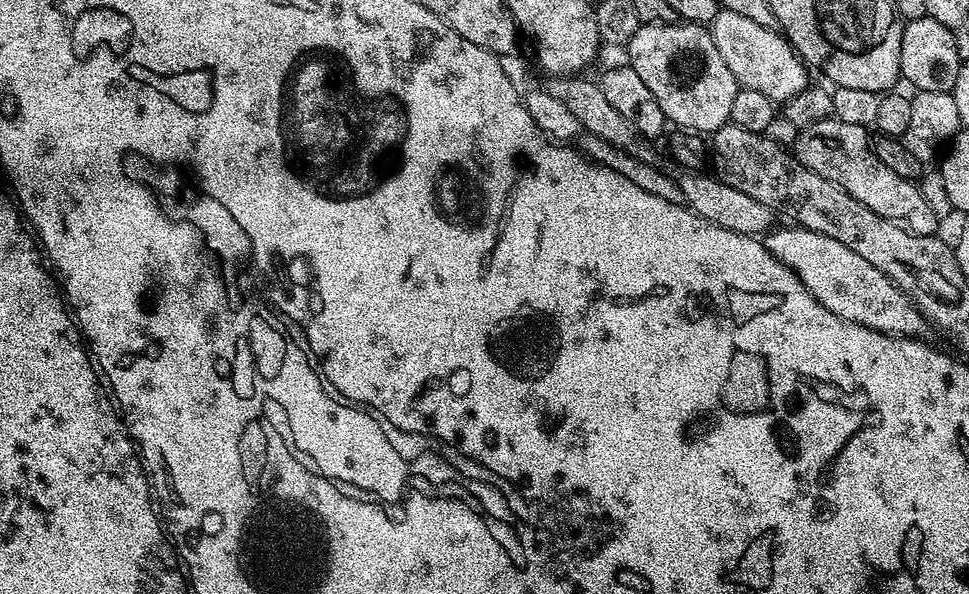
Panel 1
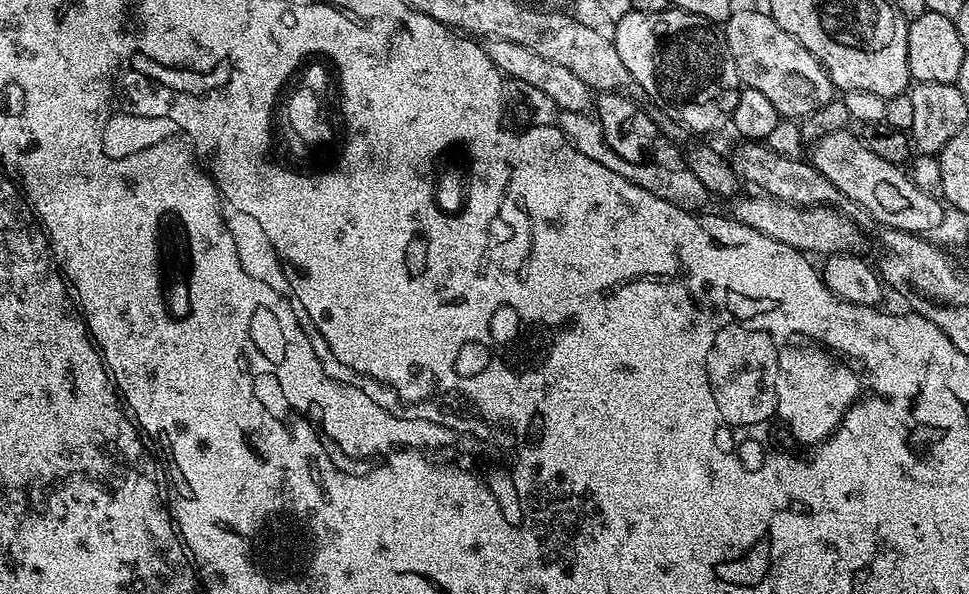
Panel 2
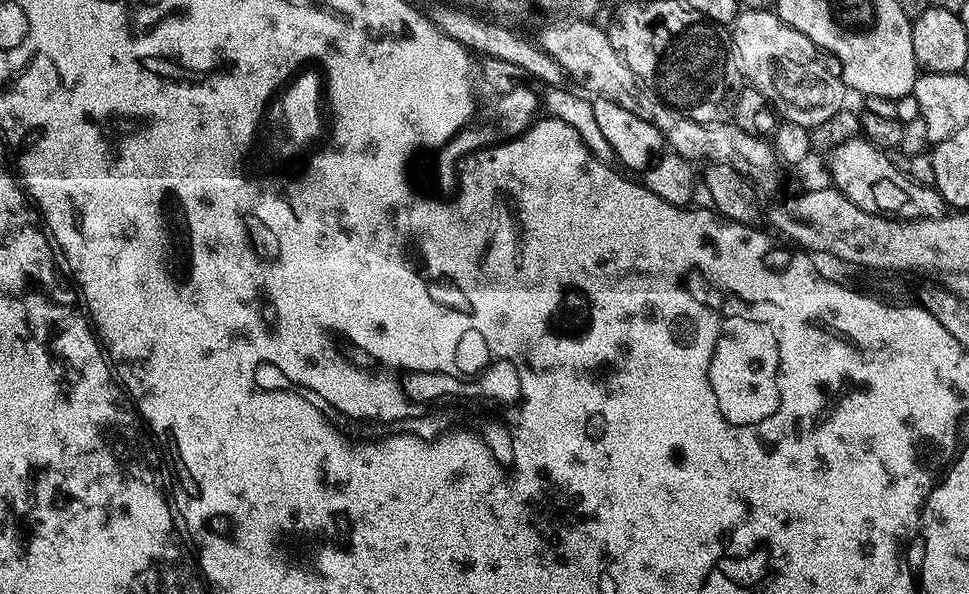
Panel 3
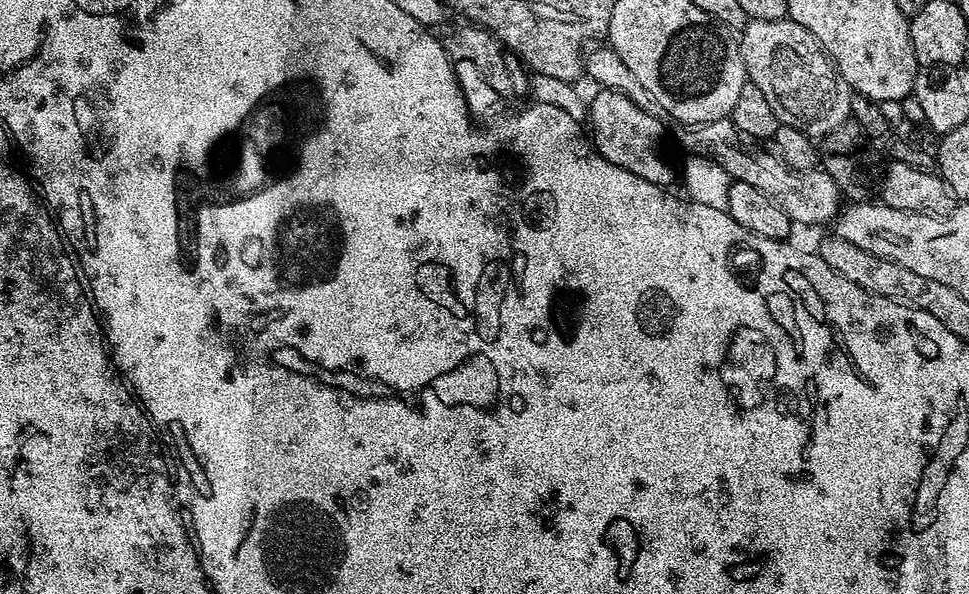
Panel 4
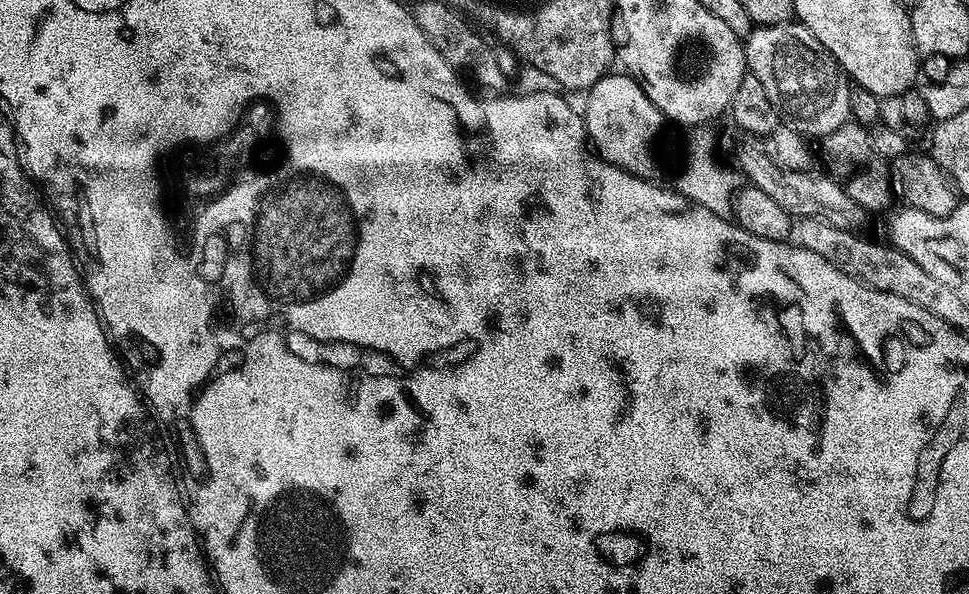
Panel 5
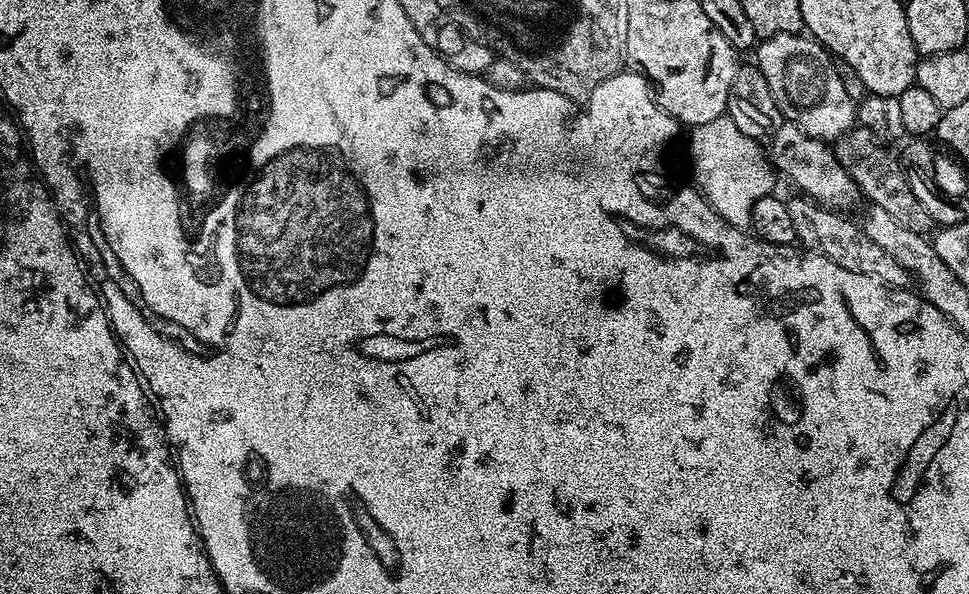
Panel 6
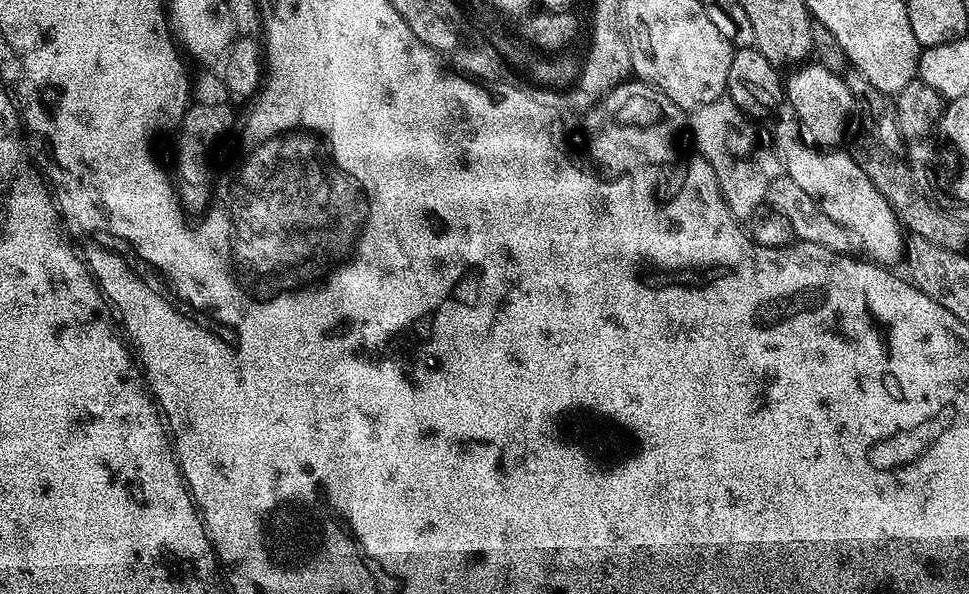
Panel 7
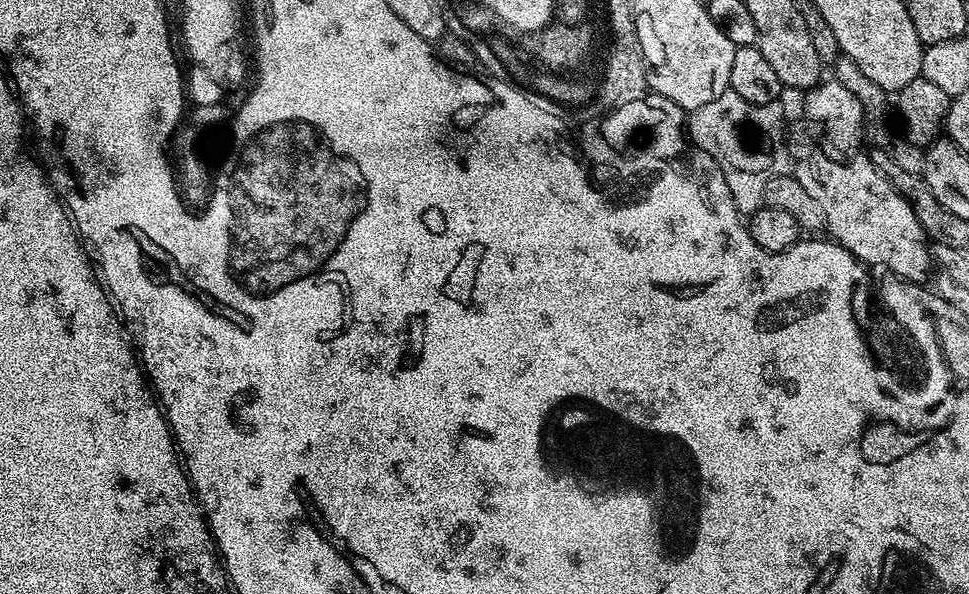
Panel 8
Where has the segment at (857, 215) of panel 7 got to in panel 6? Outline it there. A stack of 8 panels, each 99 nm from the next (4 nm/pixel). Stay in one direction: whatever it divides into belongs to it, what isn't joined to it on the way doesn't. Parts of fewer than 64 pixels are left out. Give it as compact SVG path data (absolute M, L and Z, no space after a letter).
M781 123L771 133L772 148L770 144L770 159L779 175L793 180L799 191L817 203L848 210L855 200L861 199L859 186L850 178L850 174L836 160L836 153L825 141L815 140L807 136L796 124Z

